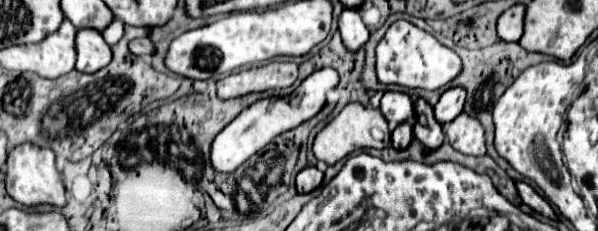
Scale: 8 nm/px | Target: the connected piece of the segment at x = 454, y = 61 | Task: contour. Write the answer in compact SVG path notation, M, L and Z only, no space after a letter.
M396 21L376 49L376 71L380 83L434 91L448 85L452 77L458 77L458 71L462 71L462 61L454 49L442 45L430 33L418 29L408 21Z

